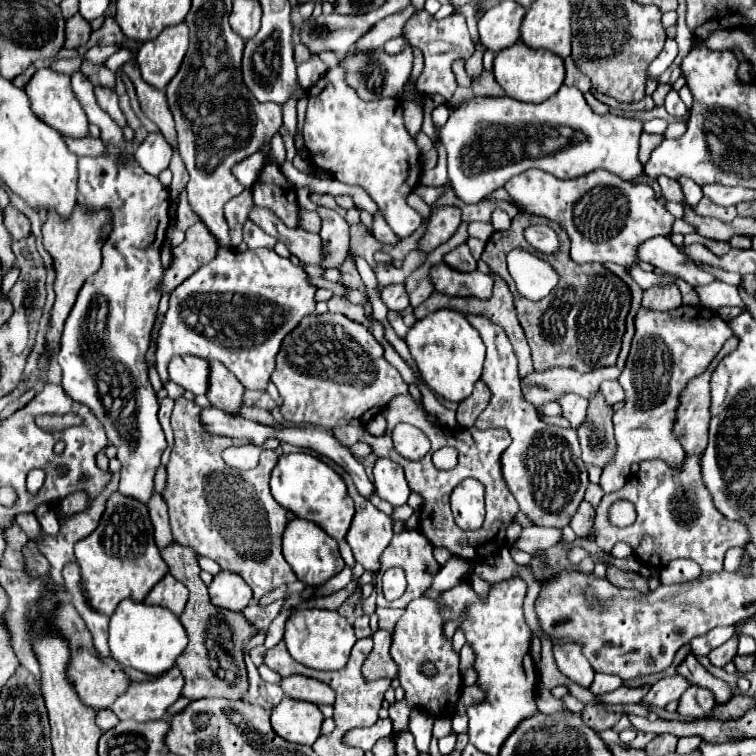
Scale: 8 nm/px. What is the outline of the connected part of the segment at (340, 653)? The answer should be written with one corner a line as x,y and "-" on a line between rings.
304,608
304,610
296,610
288,618
286,630
284,630
284,642
286,642
290,656
296,662
300,662
308,668
314,668
314,670
340,670
348,662
356,636
354,636
352,624
338,612

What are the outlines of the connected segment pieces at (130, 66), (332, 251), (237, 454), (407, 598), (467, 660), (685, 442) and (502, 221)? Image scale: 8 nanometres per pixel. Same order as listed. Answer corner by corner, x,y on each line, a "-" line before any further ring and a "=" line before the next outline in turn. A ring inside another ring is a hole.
130,60
130,62
122,64
120,70
134,82
142,112
158,126
160,134
166,138
166,142
172,146
172,150
178,150
174,118
172,118
172,112
168,110
166,94
164,94
162,90
156,90
154,86
148,86
148,84
142,80
142,74
140,74
140,70
138,70
138,66
136,66
136,60
=
316,206
316,212
322,218
320,238
324,240
324,258
320,262
320,268
322,270
326,270
326,268
340,268
344,264
348,248
350,248
348,224
334,210
=
264,442
264,446
259,448
230,447
222,452
225,463
237,470
250,470
259,463
260,453
263,450
276,450
280,444
276,442
=
410,530
410,532
394,534
392,542
390,542
388,548
384,550
384,554
380,556
380,564
382,564
382,566
380,566
380,571
375,579
377,607
380,608
404,608
404,606
408,606
408,602
412,602
414,598
420,598
420,596
424,594
424,590
430,588
434,576
436,576
438,570
440,570
440,564
438,564
438,562
434,560
434,556
432,556
432,546
426,542
426,538
424,538
418,530
-
392,566
400,566
400,568
404,568
404,572
406,572
406,580
408,580
408,588
406,588
406,592
404,592
402,598
398,598
398,600
394,600
394,602
388,602
388,600
384,598
382,590
382,576
386,570
392,568
=
464,644
464,648
460,650
460,666
462,666
462,672
466,672
466,668
474,664
474,660
476,660
476,656
474,656
472,646
470,644
=
732,336
718,356
712,360
708,370
694,378
680,396
678,420
674,426
676,438
680,438
686,454
702,454
708,444
708,424
710,424
710,376
718,362
738,346
738,338
=
496,210
494,214
492,214
492,226
494,226
494,230
506,230
506,228
510,228
510,216
506,214
506,212
502,212
502,210

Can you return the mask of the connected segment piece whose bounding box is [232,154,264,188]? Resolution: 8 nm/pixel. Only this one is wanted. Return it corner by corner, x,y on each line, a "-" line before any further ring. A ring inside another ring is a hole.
252,154
250,158
244,158
242,162
236,162
232,166
232,174
236,174
236,178
244,182
244,188
250,188
254,184
254,178
258,176
262,164
264,164
262,156
260,154

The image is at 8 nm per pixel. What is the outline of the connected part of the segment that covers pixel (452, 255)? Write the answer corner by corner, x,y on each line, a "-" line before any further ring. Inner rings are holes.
460,244
452,252
448,252
444,256
444,262
452,270
458,270
458,272
472,272
472,270
476,270
476,260
472,258
472,254
470,254
470,250
468,250
466,244

